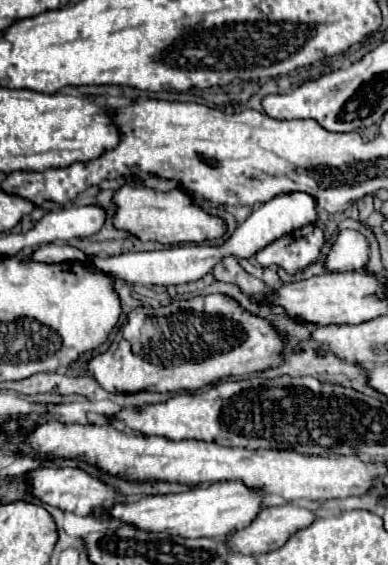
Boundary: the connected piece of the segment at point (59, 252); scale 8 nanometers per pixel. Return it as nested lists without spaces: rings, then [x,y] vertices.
[[[48,243],[48,245],[34,249],[30,259],[38,261],[38,263],[62,263],[62,261],[80,261],[82,263],[86,259],[86,255],[80,249],[70,247],[66,243]]]

